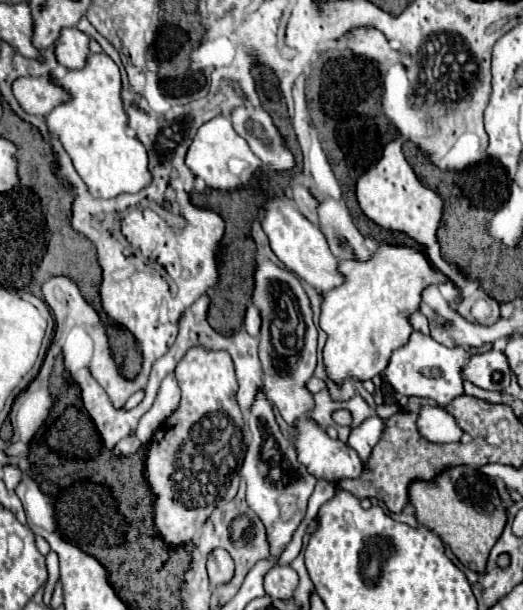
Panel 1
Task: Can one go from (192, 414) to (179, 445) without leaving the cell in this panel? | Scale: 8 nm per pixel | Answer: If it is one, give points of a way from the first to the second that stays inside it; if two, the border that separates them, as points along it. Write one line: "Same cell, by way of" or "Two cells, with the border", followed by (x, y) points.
Same cell, by way of (182, 428)

